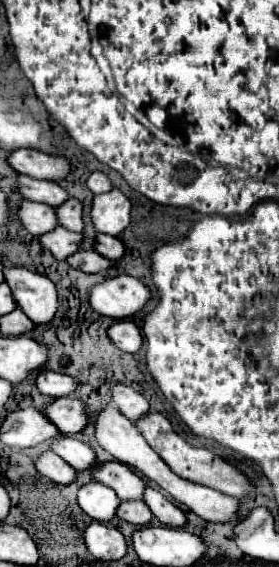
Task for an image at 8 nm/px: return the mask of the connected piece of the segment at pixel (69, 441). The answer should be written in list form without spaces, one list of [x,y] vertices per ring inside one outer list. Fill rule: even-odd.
[[[60,435],[52,441],[52,451],[56,451],[68,465],[72,465],[76,471],[90,471],[98,457],[94,449],[70,435]]]

